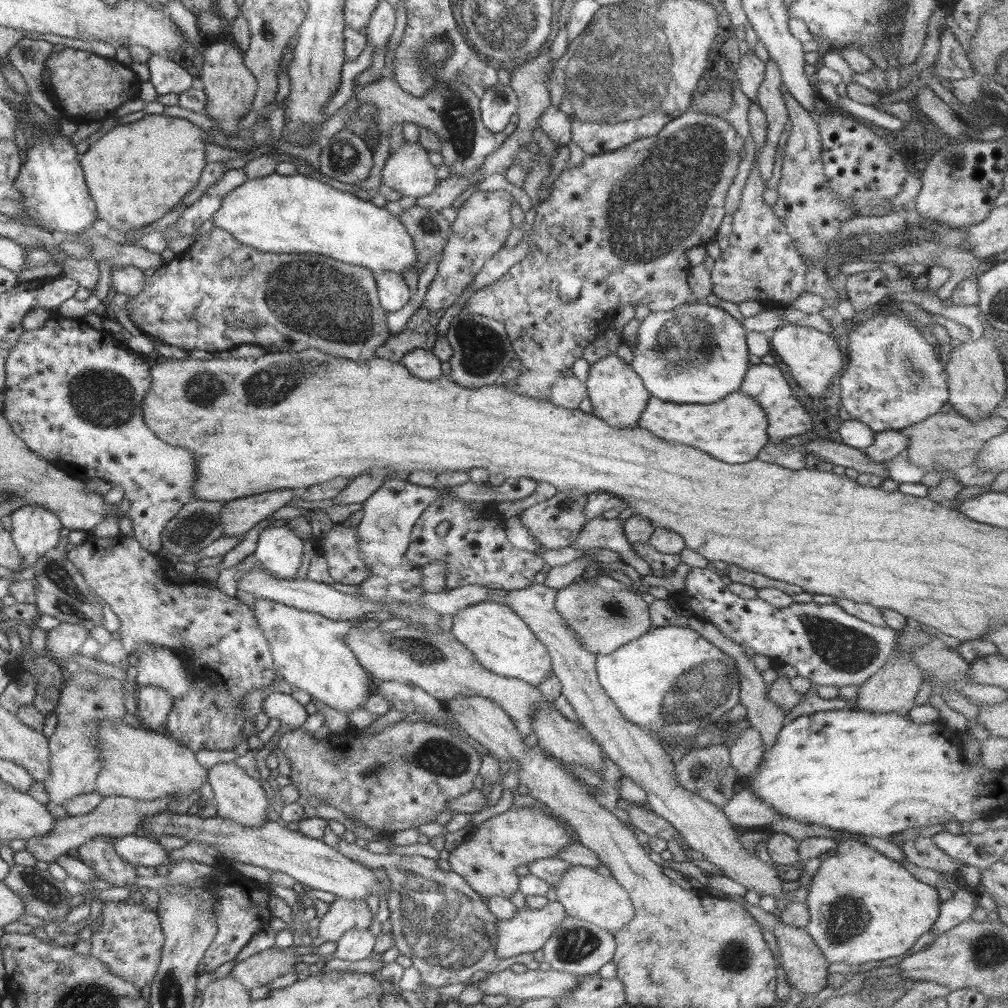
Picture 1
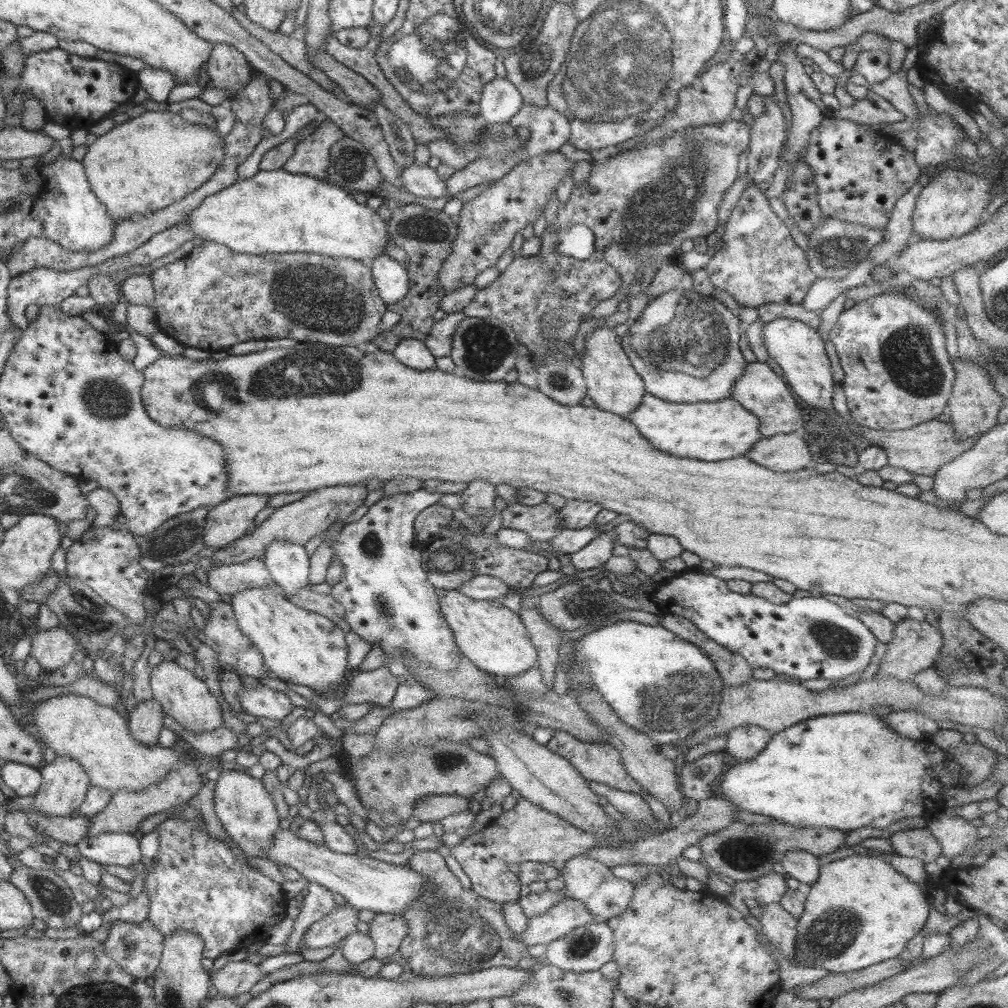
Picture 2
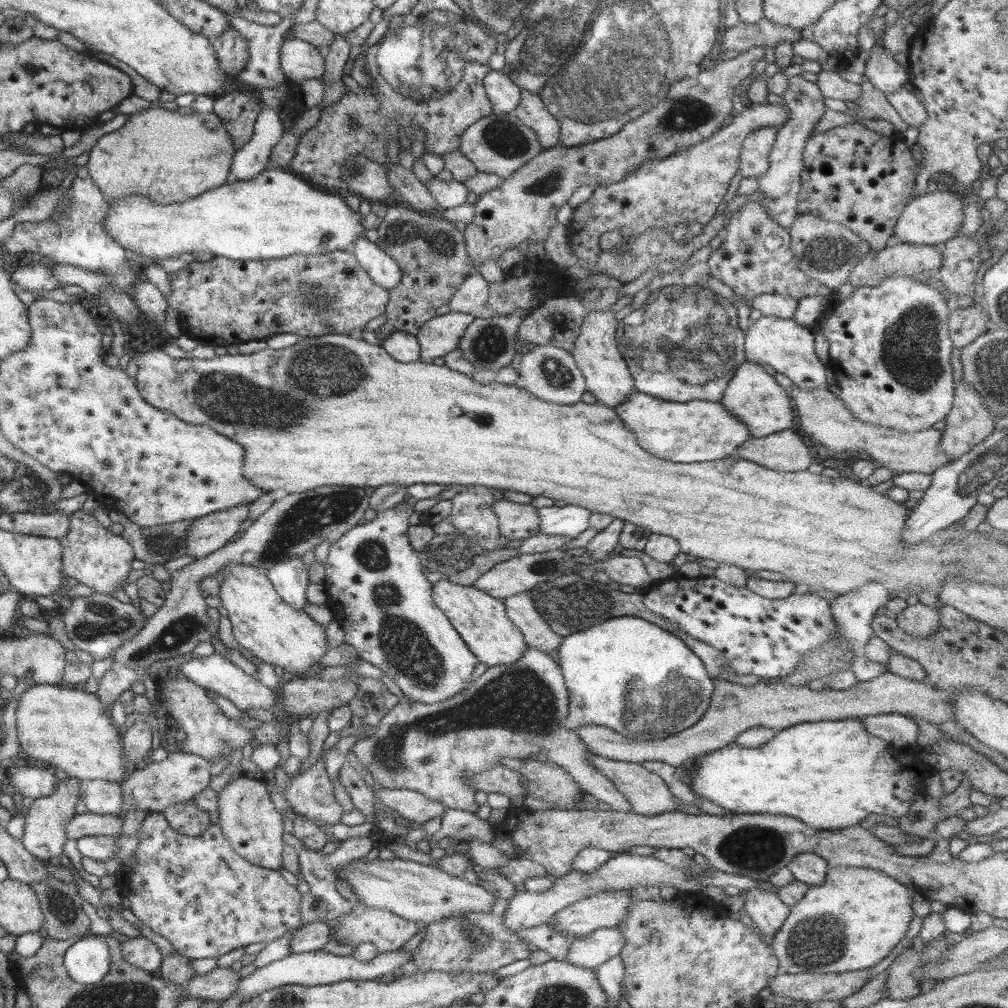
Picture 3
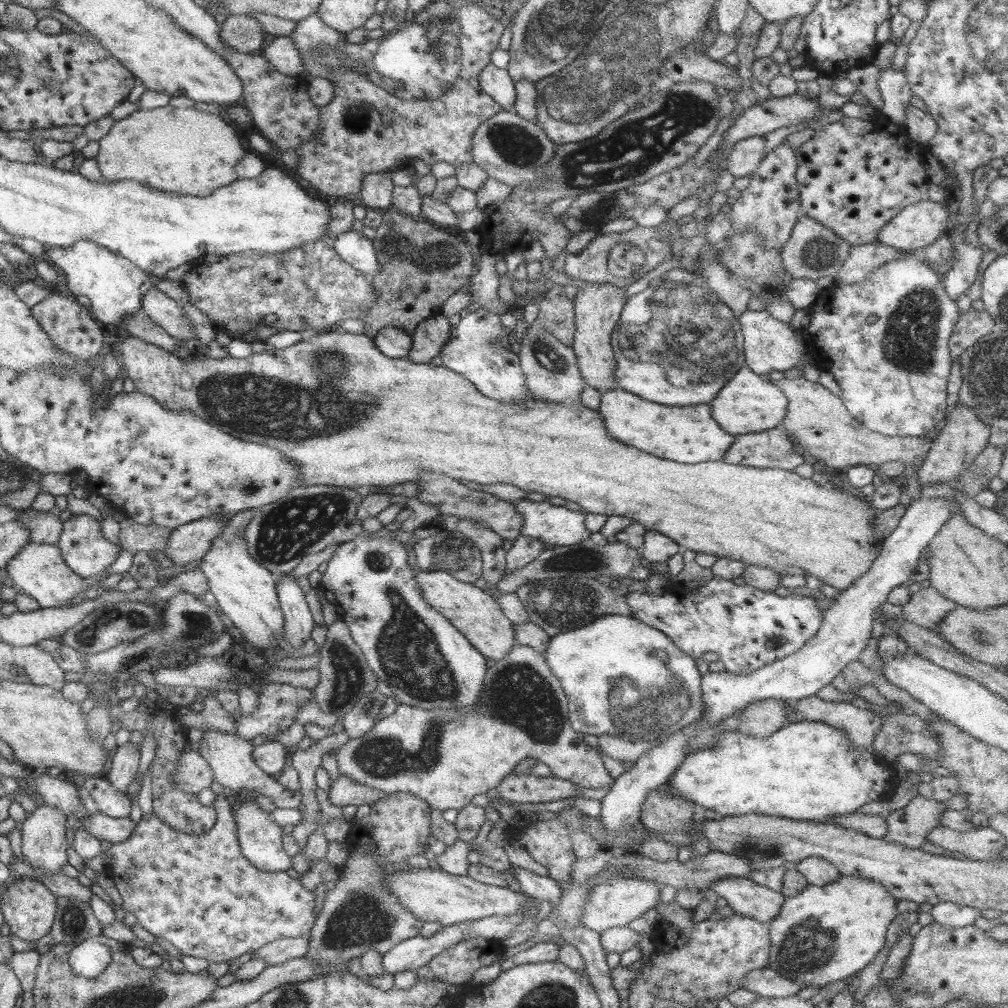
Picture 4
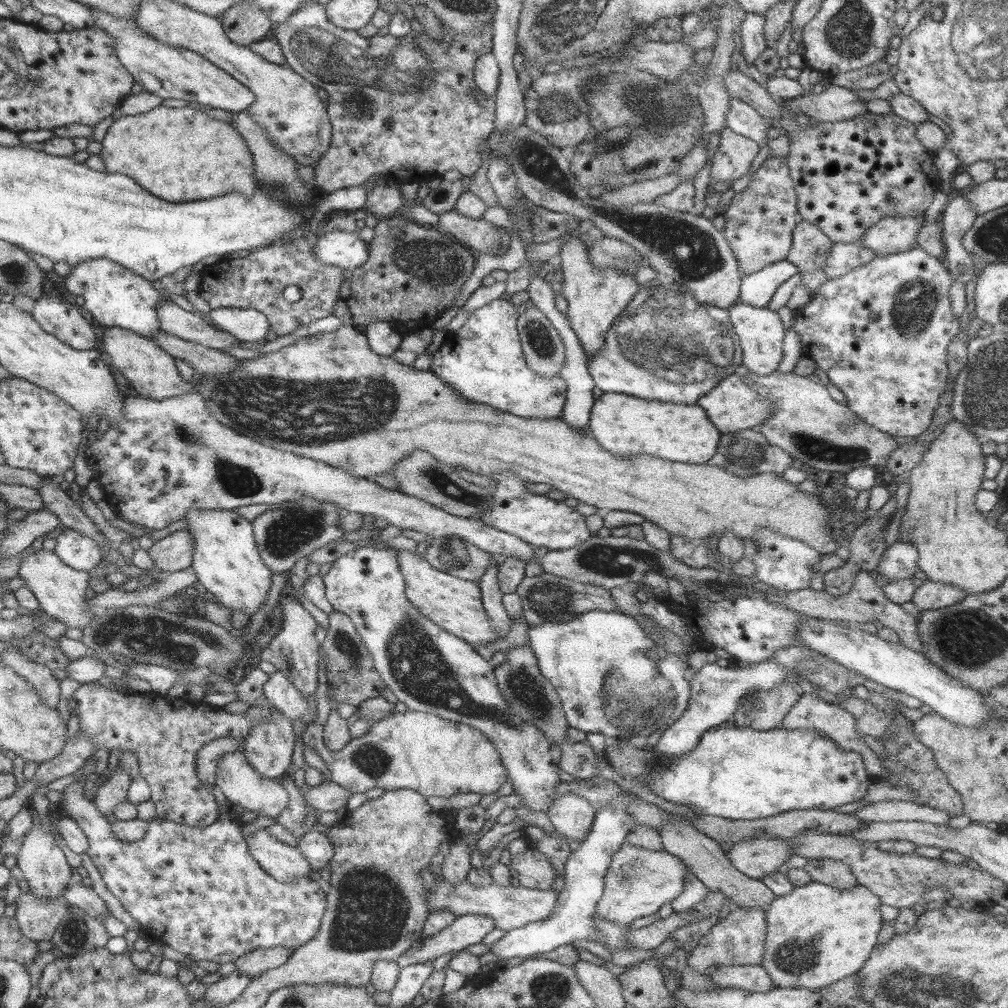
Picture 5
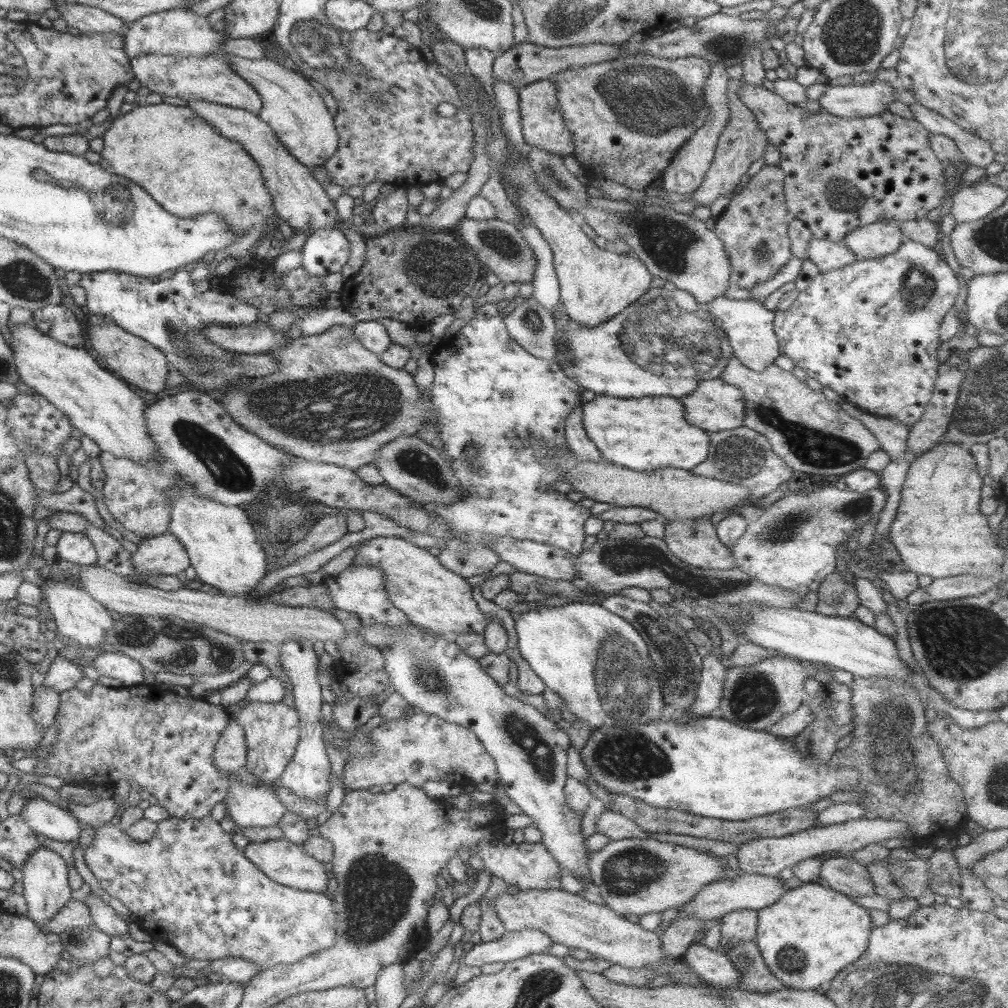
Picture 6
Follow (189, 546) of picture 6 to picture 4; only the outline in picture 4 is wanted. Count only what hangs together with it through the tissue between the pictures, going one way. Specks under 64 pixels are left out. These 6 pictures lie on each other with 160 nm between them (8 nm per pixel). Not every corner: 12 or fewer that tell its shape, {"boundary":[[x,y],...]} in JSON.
{"boundary":[[233,514],[198,568],[237,637],[284,636],[276,574],[248,554]]}

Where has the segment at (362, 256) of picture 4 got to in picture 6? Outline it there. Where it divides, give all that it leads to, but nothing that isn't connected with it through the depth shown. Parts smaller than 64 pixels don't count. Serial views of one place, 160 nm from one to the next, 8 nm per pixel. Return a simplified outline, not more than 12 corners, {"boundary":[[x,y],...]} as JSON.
{"boundary":[[341,228],[315,230],[302,266],[315,277],[340,272],[350,243]]}

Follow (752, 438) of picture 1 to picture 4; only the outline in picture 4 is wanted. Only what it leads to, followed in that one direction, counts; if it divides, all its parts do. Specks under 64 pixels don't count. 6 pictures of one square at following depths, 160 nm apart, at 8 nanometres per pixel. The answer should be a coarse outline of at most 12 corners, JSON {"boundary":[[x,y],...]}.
{"boundary":[[618,387],[610,436],[682,464],[723,460],[735,436],[709,404],[664,406]]}

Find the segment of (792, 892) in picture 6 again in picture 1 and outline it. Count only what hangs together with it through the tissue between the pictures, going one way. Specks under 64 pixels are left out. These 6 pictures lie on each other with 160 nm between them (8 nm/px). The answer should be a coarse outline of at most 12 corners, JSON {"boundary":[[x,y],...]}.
{"boundary":[[838,837],[808,888],[808,935],[854,969],[904,954],[938,892]]}

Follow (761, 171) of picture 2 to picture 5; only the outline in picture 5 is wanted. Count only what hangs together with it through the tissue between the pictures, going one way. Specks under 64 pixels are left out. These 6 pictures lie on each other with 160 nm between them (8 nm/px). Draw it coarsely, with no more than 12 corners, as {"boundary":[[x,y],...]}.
{"boundary":[[722,129],[711,160],[712,182],[733,183],[749,172],[755,140]]}

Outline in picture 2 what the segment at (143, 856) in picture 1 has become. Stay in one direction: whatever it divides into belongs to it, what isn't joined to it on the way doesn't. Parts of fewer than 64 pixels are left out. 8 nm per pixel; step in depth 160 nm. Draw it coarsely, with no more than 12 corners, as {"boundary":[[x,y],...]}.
{"boundary":[[102,833],[77,842],[100,865],[145,862],[134,834]]}

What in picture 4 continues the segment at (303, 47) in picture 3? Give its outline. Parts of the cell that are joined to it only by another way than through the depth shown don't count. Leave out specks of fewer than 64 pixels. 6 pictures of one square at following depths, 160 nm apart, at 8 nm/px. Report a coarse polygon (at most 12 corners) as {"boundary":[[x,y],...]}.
{"boundary":[[288,36],[270,37],[259,52],[278,72],[304,77]]}

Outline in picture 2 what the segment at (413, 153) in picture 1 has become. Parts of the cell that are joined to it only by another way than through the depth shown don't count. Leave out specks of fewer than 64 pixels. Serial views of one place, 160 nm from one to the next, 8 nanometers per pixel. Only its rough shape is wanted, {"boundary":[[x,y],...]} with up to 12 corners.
{"boundary":[[412,163],[399,174],[408,193],[448,196],[445,181],[427,164]]}

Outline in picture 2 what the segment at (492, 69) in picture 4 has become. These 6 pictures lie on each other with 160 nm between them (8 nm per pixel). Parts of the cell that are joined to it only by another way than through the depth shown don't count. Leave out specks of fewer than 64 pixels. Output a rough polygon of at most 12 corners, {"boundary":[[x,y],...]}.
{"boundary":[[504,76],[484,85],[478,117],[504,124],[522,95]]}

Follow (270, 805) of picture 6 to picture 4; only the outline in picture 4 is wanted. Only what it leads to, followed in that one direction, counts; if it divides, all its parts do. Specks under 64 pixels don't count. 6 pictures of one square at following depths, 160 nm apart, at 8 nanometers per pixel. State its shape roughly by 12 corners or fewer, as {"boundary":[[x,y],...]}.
{"boundary":[[204,729],[193,745],[216,782],[232,795],[268,796],[300,808],[291,791],[264,772],[249,740]]}

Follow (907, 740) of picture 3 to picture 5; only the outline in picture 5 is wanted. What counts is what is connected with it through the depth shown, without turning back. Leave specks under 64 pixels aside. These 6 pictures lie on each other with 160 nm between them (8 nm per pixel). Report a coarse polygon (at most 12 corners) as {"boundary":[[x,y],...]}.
{"boundary":[[802,693],[780,728],[814,729],[861,755],[875,779],[889,776],[840,705]]}

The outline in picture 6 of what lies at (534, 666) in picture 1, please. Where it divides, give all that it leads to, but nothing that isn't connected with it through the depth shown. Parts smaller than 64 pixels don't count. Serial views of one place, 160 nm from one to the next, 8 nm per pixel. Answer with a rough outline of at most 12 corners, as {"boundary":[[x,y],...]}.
{"boundary":[[378,536],[351,565],[385,576],[411,623],[450,638],[484,634],[472,581],[427,549]]}

